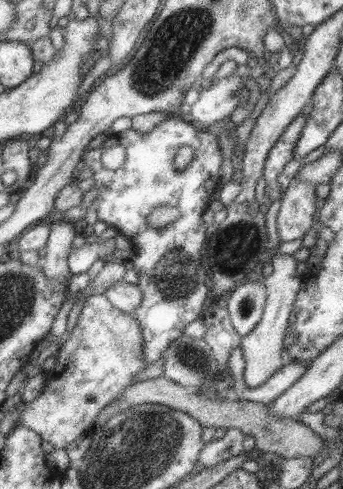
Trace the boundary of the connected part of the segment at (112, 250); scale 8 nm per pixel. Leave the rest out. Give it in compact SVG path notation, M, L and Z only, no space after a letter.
M91 238L79 248L72 249L67 256L68 270L71 275L85 273L95 259L109 259L121 257L115 245L115 239L107 239L104 242L96 242Z

